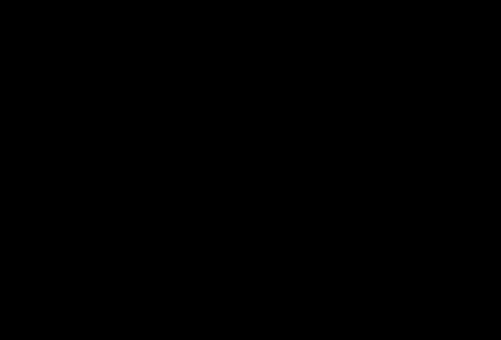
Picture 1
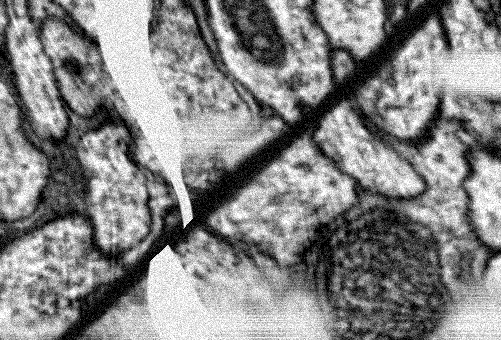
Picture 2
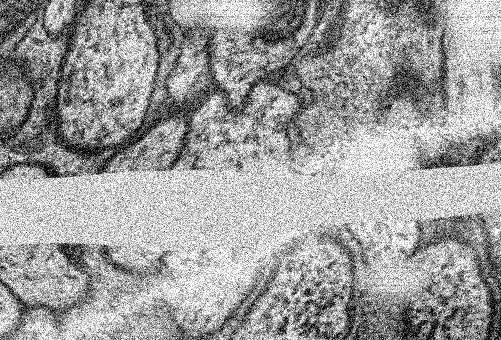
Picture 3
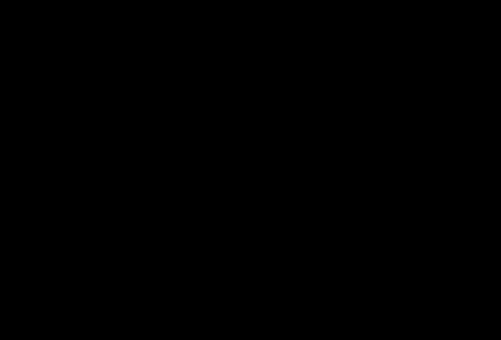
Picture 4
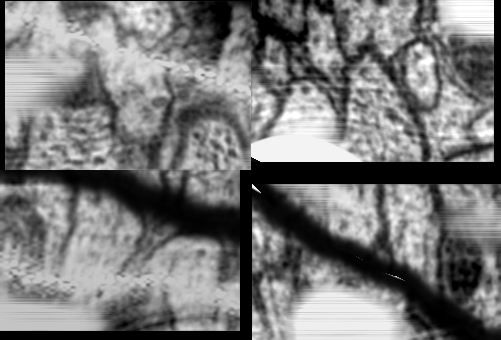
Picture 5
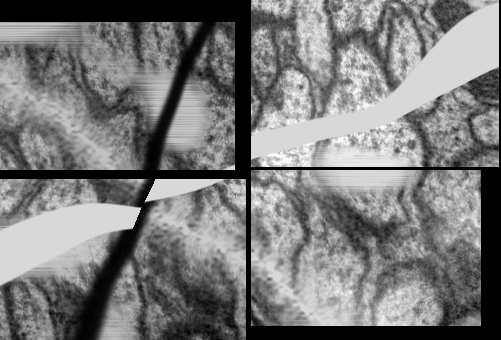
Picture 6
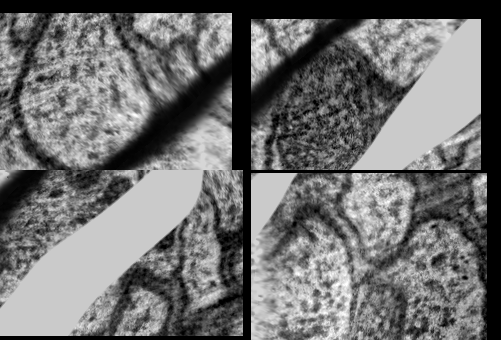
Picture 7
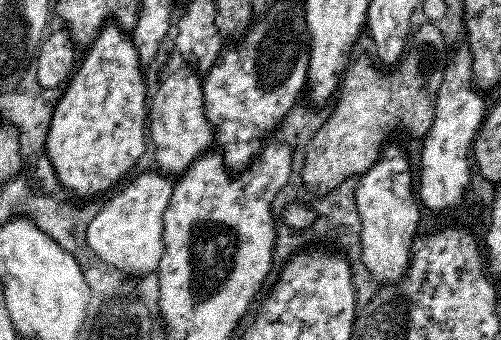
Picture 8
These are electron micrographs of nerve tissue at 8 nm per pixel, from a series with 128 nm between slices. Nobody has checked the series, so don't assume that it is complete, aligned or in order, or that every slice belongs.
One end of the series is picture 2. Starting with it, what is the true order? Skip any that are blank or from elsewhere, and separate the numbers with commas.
2, 7, 3, 8, 5, 6

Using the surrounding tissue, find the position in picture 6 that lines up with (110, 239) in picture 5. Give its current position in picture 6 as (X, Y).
(339, 251)

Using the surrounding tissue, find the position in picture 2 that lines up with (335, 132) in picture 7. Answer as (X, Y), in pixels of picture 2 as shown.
(370, 304)

